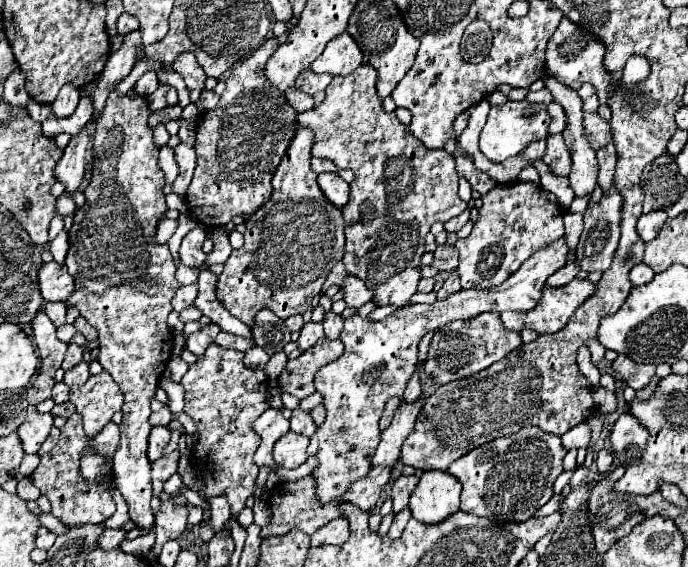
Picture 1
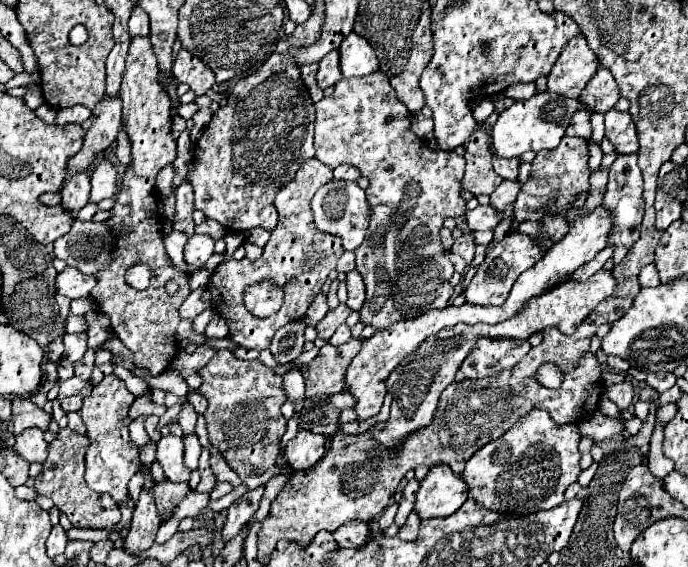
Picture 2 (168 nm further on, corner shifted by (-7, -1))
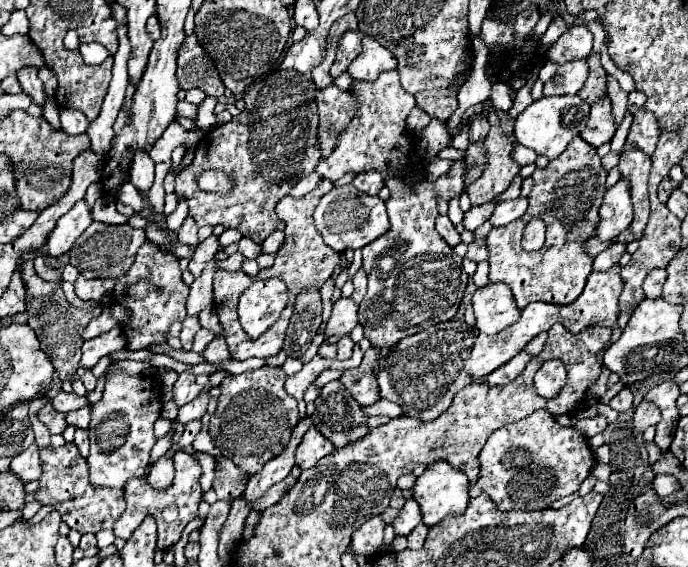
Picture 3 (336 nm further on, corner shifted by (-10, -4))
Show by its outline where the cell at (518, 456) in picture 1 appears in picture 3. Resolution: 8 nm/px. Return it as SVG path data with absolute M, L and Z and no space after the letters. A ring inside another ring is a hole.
M538 410L520 422L506 424L496 434L492 432L480 452L480 464L480 478L469 491L471 499L486 492L502 512L540 510L558 498L578 492L580 484L596 466L596 456L586 436L576 428L564 428L552 414Z

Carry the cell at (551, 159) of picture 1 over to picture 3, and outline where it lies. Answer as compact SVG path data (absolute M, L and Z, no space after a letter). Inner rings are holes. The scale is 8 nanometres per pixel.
M574 138L560 158L550 160L546 168L536 168L532 174L534 188L528 196L530 206L526 214L508 226L492 228L488 234L490 282L508 284L520 310L538 300L564 306L582 294L594 262L594 256L586 254L584 244L594 236L600 222L598 210L606 192L606 176L608 172L604 170L596 148L588 146L582 138ZM530 218L542 218L548 226L546 242L536 252L526 252L520 246L522 230Z

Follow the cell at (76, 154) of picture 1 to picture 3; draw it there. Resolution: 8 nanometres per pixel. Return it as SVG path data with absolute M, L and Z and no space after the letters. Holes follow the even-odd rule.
M84 200L76 202L76 206L72 206L72 210L58 220L56 228L48 236L48 242L46 242L48 256L60 258L66 252L70 252L70 248L80 238L80 234L90 226L90 222L92 218L90 218L90 210L86 202Z

